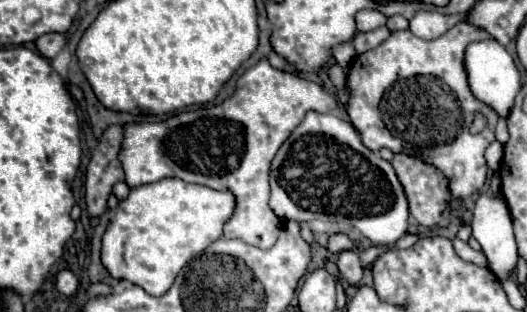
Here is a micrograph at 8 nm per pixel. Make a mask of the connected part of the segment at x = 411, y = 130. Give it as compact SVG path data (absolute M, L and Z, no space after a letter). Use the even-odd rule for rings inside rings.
M460 21L450 31L446 31L444 35L432 41L424 41L412 35L408 29L394 31L388 37L388 41L384 41L376 49L370 49L354 57L348 71L348 81L346 81L346 87L350 91L346 111L352 125L360 131L362 143L374 153L386 147L392 153L406 153L406 155L426 161L428 165L434 165L448 179L450 203L464 201L482 189L488 175L484 151L494 141L494 127L498 121L498 115L488 105L474 99L466 81L466 71L464 71L464 61L462 61L464 49L468 43L480 41L480 39L490 39L490 33L486 33L484 29L478 29L476 25L468 21ZM476 113L482 113L488 125L482 133L472 135L470 125Z

